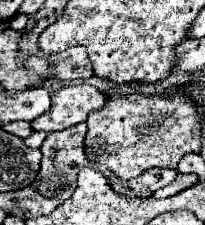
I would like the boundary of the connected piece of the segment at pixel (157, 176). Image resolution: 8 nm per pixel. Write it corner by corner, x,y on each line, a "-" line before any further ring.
98,167
98,169
104,173
110,187
124,197
150,197
156,189
170,185
178,173
176,169
152,169
152,171
144,171
144,175
138,175
136,179
120,181
112,177
112,171
108,171
106,167

